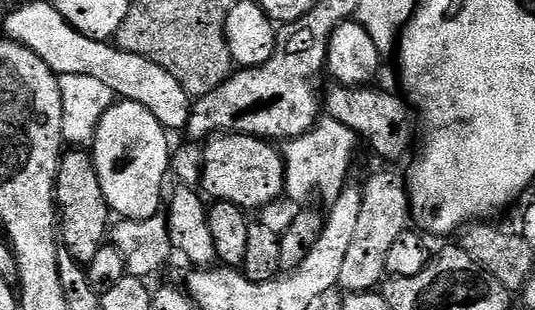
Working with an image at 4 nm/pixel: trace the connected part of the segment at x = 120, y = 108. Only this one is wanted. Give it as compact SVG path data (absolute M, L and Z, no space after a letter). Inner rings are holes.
M118 100L104 112L103 118L94 130L92 157L96 164L96 172L100 176L100 188L104 188L104 200L119 219L134 218L137 222L143 222L145 218L159 213L164 202L162 185L170 174L172 153L172 142L169 142L166 137L168 131L162 126L160 120L156 120L156 116L148 108L138 103Z

